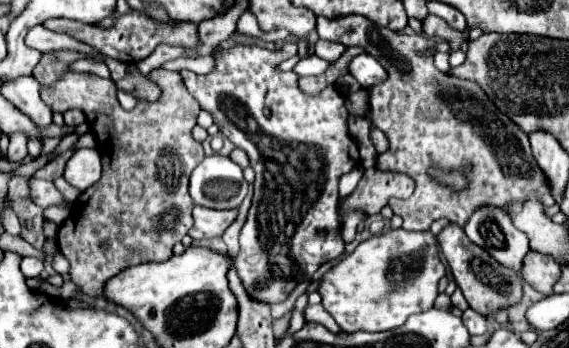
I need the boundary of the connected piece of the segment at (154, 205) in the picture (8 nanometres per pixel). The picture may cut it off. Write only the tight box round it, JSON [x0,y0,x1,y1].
[42,69,204,297]

